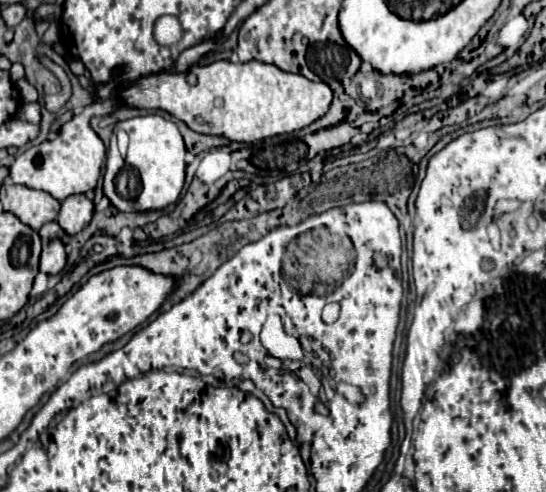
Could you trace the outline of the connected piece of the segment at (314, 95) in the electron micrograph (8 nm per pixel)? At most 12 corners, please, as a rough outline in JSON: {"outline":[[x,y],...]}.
{"outline":[[260,61],[158,73],[98,99],[254,143],[324,117],[326,83]]}

